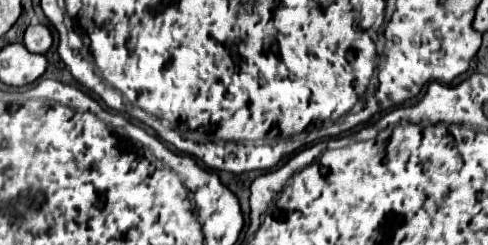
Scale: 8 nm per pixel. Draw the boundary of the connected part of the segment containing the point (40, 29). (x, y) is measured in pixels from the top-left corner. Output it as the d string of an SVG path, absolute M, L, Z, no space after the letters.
M30 25L24 33L24 47L32 53L46 55L52 47L52 33L46 25Z

